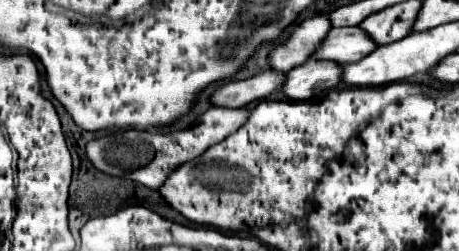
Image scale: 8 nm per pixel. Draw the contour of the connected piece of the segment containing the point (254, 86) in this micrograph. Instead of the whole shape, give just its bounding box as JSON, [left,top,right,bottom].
[209,71,285,107]

